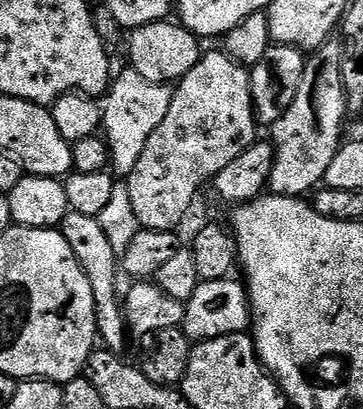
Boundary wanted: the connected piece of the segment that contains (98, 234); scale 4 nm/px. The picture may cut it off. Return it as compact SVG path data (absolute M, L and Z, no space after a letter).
M69 211L58 229L62 233L62 237L66 237L70 249L74 249L74 257L78 257L78 265L82 265L82 269L90 281L90 289L94 289L96 334L99 342L107 350L124 353L128 343L130 344L130 336L128 325L124 320L122 287L116 284L118 252L114 249L114 245L110 245L110 240L106 238L106 232L102 230L102 225L97 217L86 217L84 213Z

